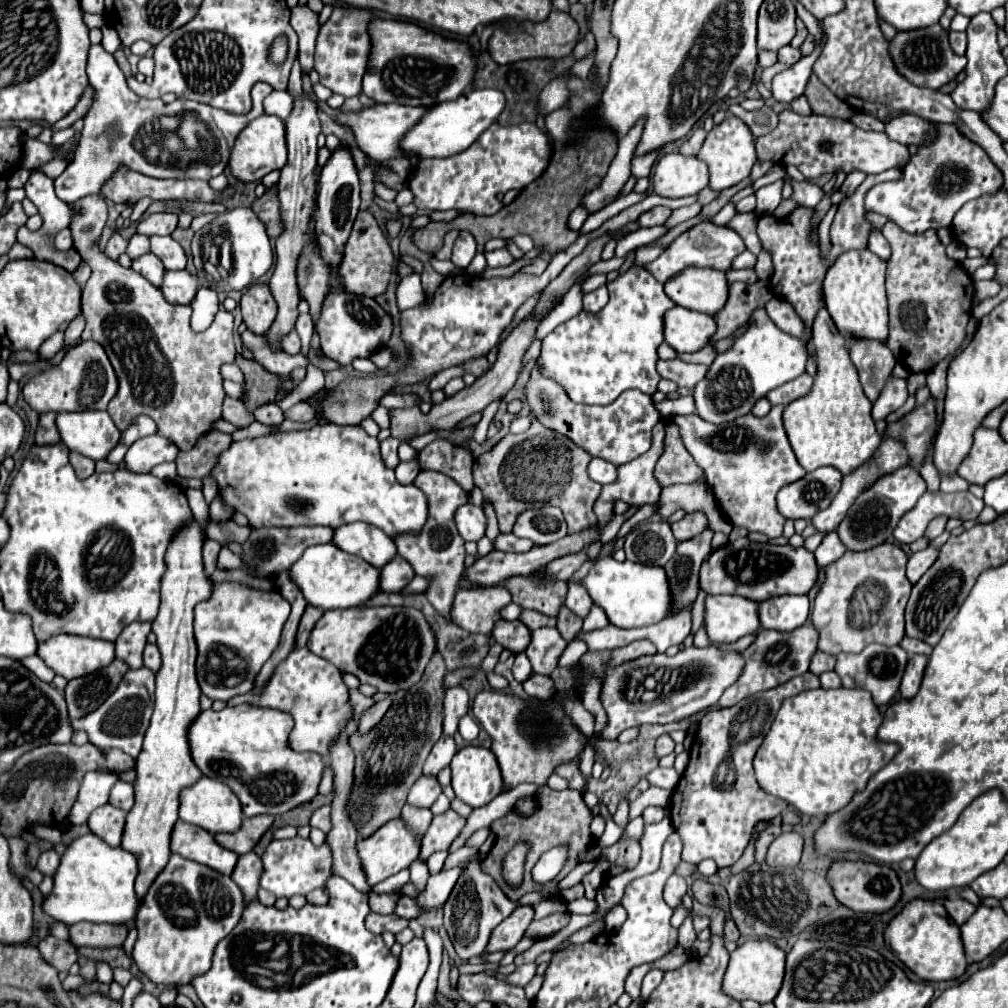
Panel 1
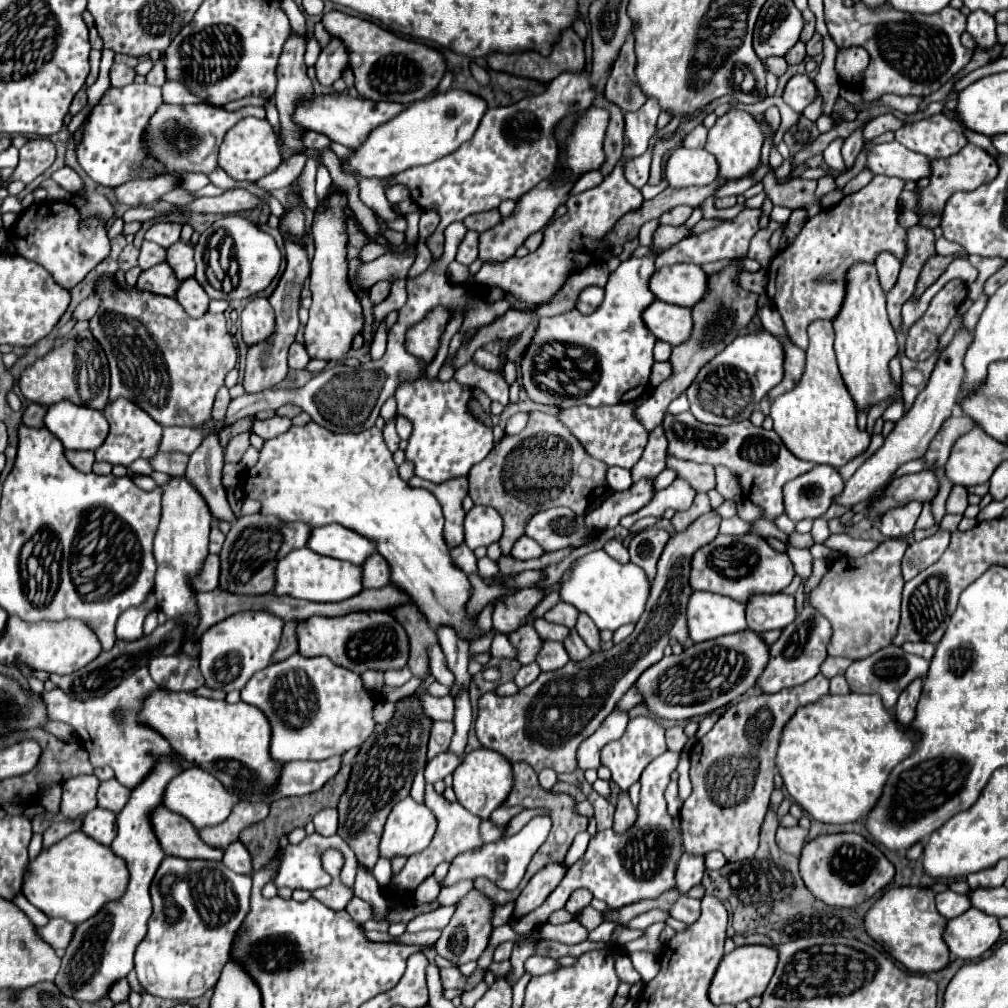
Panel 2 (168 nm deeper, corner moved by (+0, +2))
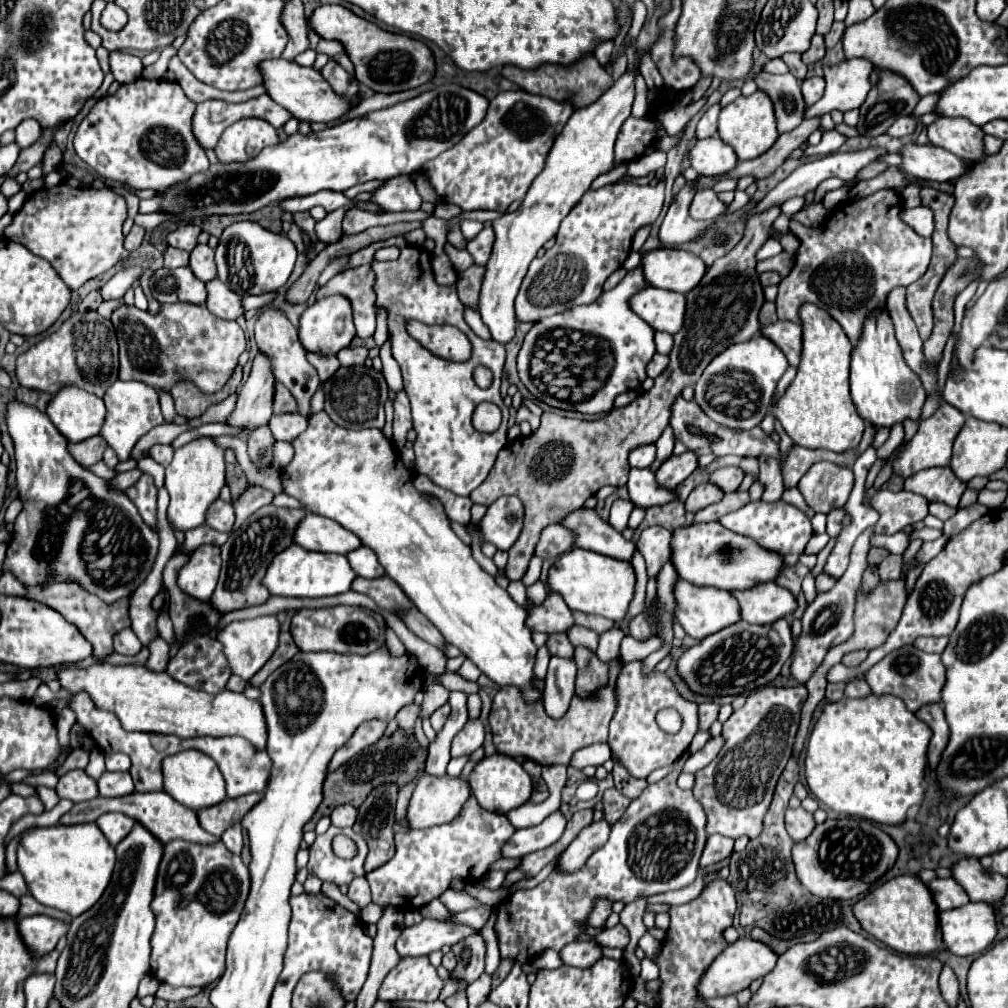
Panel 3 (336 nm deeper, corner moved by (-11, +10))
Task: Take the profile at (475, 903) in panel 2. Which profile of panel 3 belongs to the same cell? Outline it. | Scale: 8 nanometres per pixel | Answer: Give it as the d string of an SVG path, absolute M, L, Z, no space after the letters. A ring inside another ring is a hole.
M473 934L453 946L457 956L457 966L451 970L451 978L459 980L463 986L475 982L485 968L485 944L481 934Z

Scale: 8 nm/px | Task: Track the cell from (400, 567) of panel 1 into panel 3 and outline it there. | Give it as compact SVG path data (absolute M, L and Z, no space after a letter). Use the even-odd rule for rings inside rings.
M359 546L359 548L351 550L347 560L349 560L353 572L361 578L381 578L381 576L385 576L385 570L377 562L377 556L367 546Z

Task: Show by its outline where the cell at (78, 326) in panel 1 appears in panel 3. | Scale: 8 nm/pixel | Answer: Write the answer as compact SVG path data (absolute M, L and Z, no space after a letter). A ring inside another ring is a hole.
M129 266L129 268L119 270L119 272L101 288L103 300L123 298L123 294L141 278L141 274L143 274L143 268L141 268L141 266Z

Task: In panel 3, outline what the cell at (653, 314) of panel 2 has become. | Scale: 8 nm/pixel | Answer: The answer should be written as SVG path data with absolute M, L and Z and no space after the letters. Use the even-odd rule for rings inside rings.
M645 286L629 300L631 310L643 318L653 330L675 334L683 326L685 296L655 286Z

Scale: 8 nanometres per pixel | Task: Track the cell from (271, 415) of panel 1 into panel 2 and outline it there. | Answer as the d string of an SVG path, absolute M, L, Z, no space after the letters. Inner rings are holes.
M272 416L272 418L266 418L266 420L256 420L252 430L262 438L262 440L270 440L270 438L276 438L280 436L282 432L286 432L288 428L292 426L292 422L288 418L282 418L282 416Z

